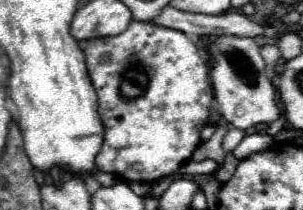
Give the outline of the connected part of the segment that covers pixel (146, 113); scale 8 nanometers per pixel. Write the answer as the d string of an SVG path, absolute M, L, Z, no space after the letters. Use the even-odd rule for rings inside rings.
M132 21L128 25L128 29L120 35L114 35L114 37L96 37L96 39L90 39L86 43L86 49L84 49L84 55L86 55L86 65L88 65L88 75L96 87L96 93L98 93L98 101L100 101L100 119L106 127L106 133L104 133L104 145L102 145L102 151L98 153L96 157L96 167L98 171L106 171L106 173L112 173L124 181L144 181L144 183L156 183L160 181L162 177L168 177L168 175L174 175L176 169L188 161L194 153L194 149L198 147L200 143L200 131L204 127L204 123L208 121L210 117L210 103L212 103L212 85L210 85L210 67L208 67L208 59L206 55L198 49L198 45L194 43L192 37L188 37L186 33L180 33L176 29L168 29L168 27L160 27L160 25L152 25L148 21Z

